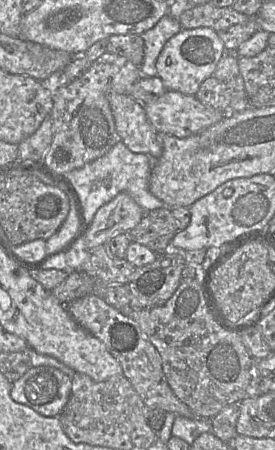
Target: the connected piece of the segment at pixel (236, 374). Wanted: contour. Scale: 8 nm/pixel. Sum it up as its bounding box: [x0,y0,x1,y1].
[129,278,256,419]

